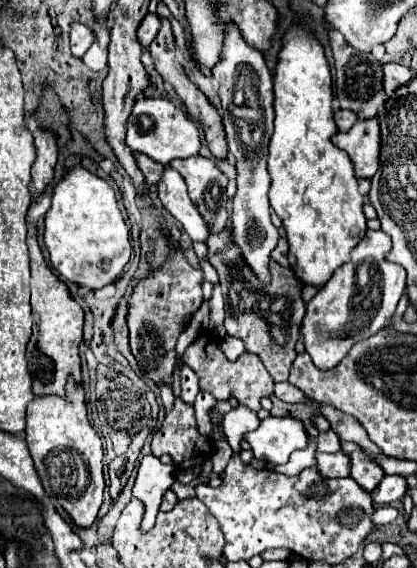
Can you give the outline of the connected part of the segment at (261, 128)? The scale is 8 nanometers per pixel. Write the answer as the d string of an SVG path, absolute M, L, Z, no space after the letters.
M232 25L224 39L222 61L212 69L214 79L220 89L218 95L222 99L222 123L226 131L226 141L230 151L236 157L236 195L232 199L232 241L242 249L242 259L250 265L252 273L264 285L270 285L270 251L278 243L278 229L270 221L270 203L268 189L270 177L266 171L268 161L268 141L274 133L274 91L270 85L270 71L266 67L264 55L242 39L240 31Z

